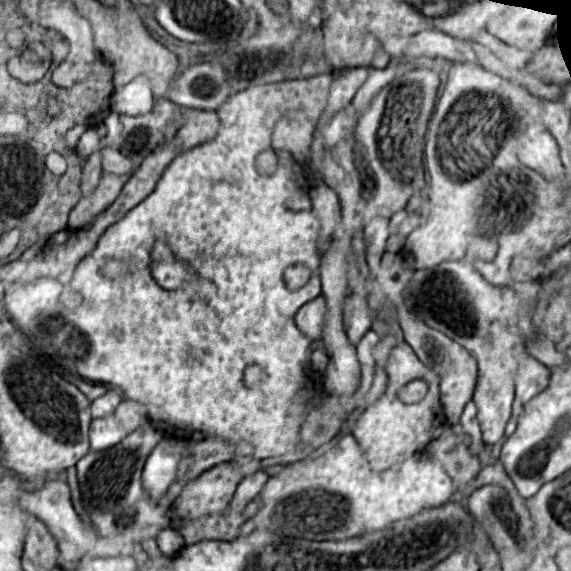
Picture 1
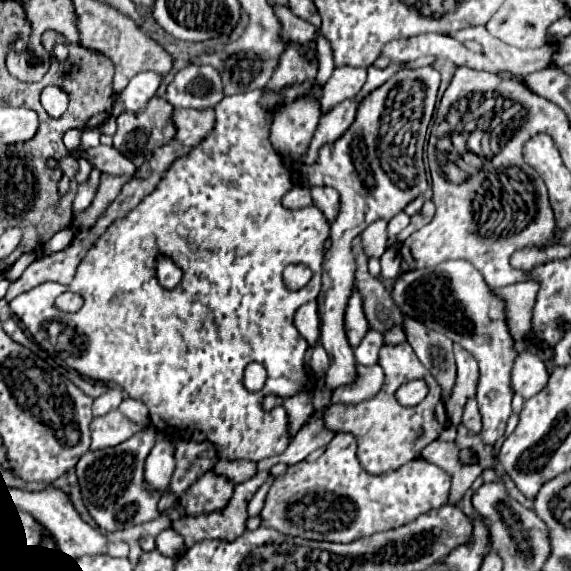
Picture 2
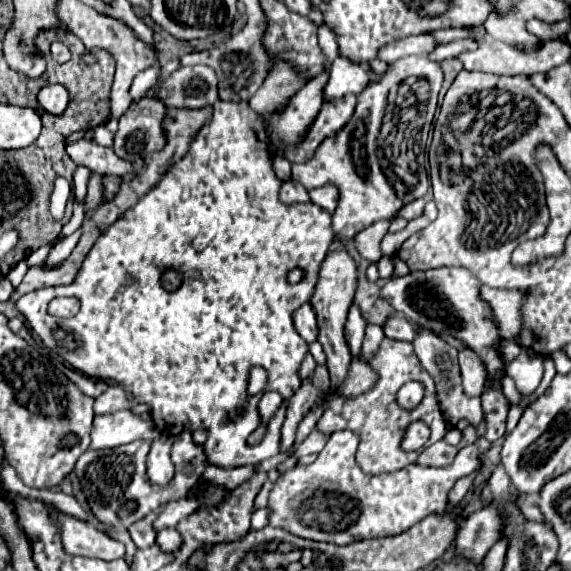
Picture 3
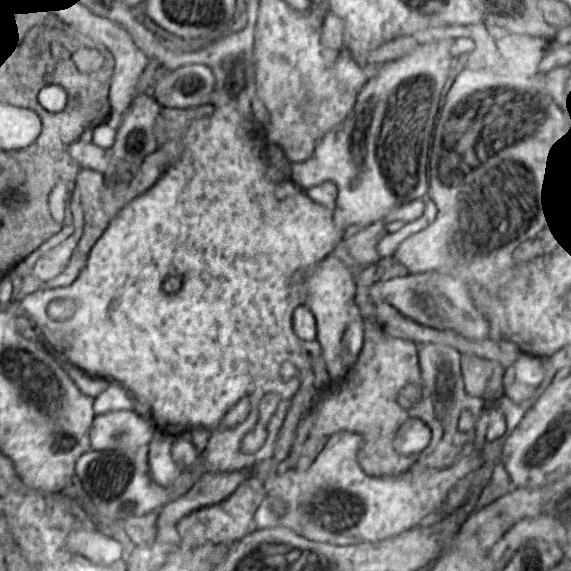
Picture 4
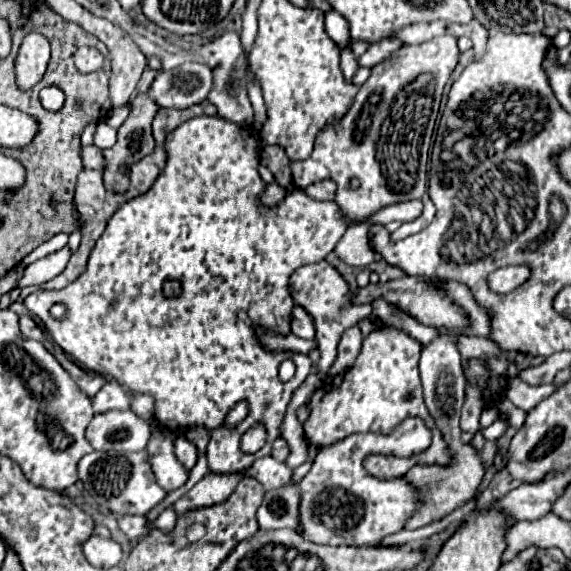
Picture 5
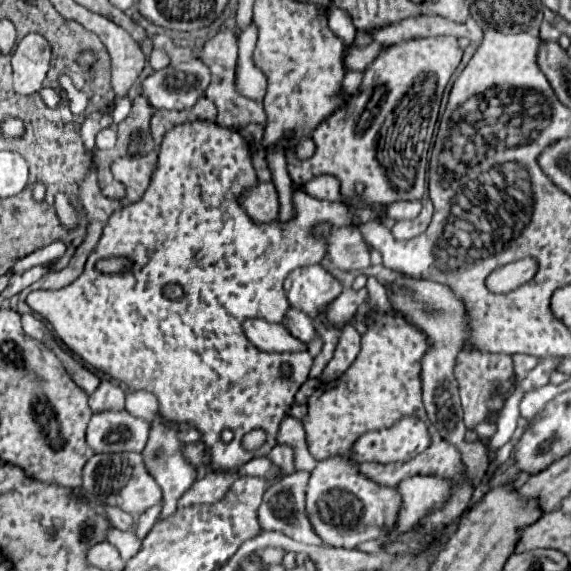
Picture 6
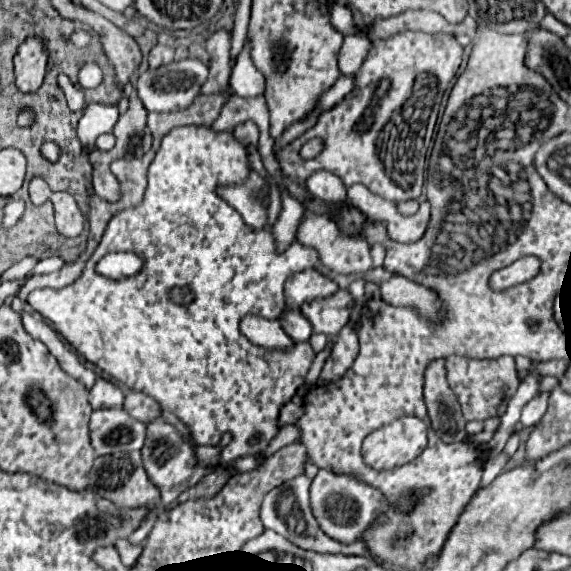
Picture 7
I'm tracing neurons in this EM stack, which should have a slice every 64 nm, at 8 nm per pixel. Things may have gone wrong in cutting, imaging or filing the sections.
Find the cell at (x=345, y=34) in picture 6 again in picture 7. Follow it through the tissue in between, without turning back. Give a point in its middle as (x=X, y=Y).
(x=341, y=18)

